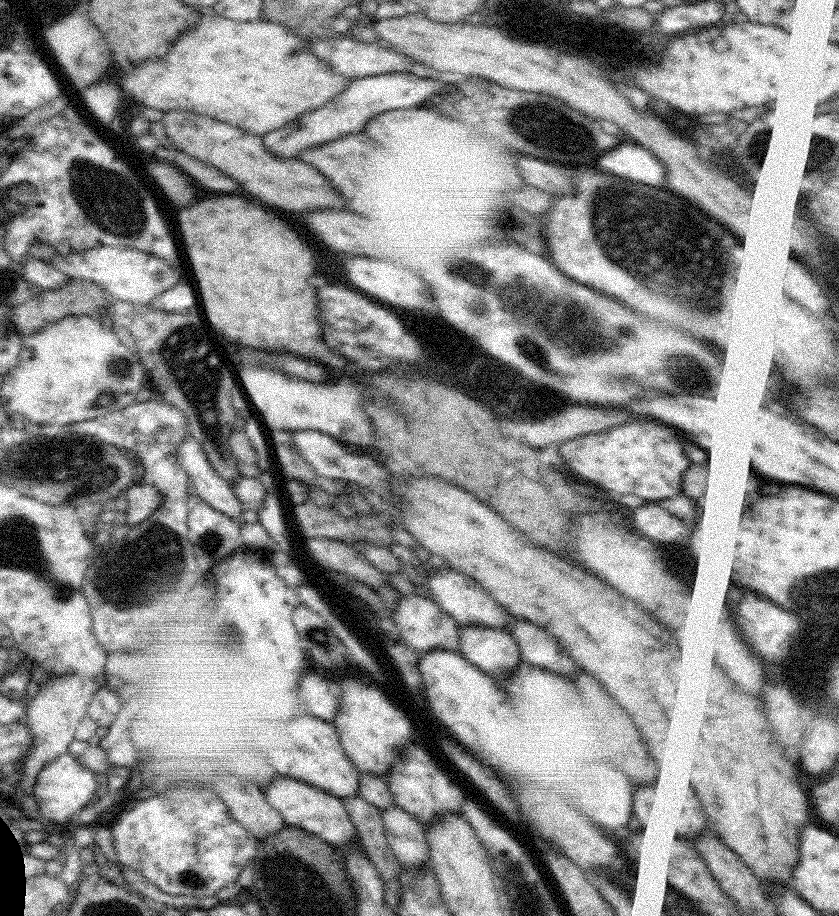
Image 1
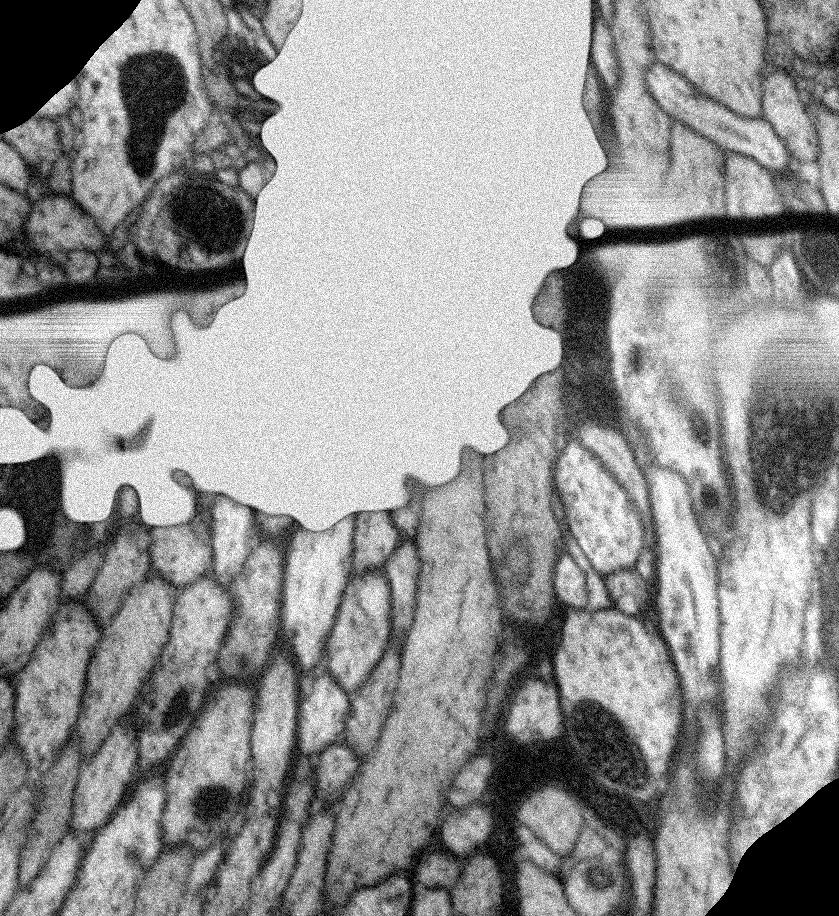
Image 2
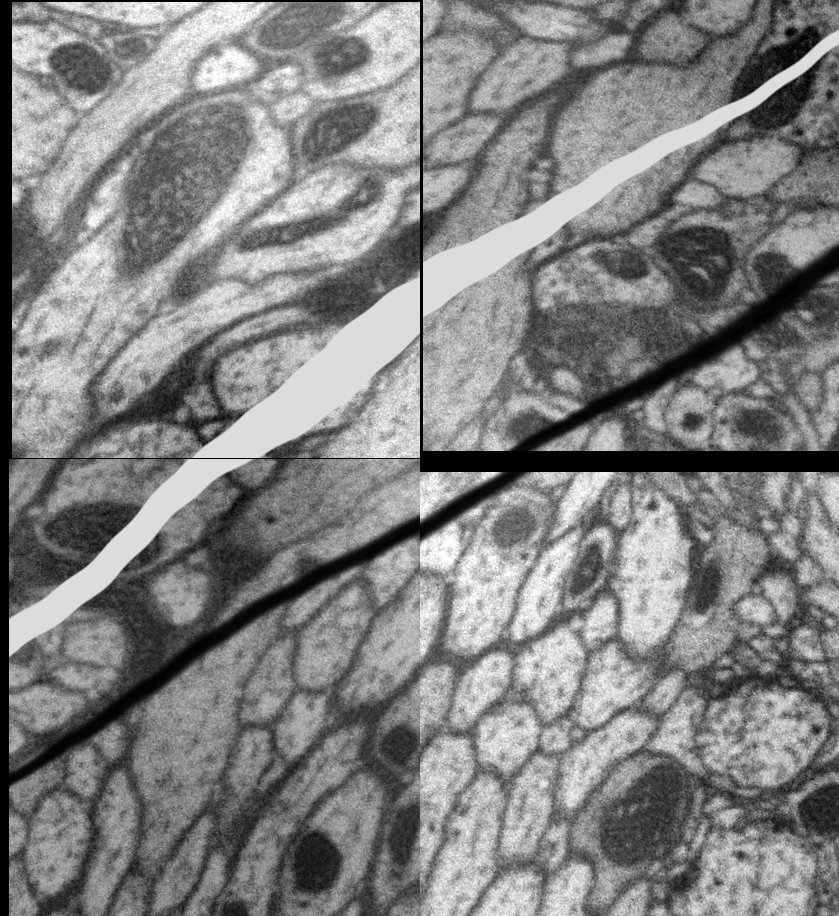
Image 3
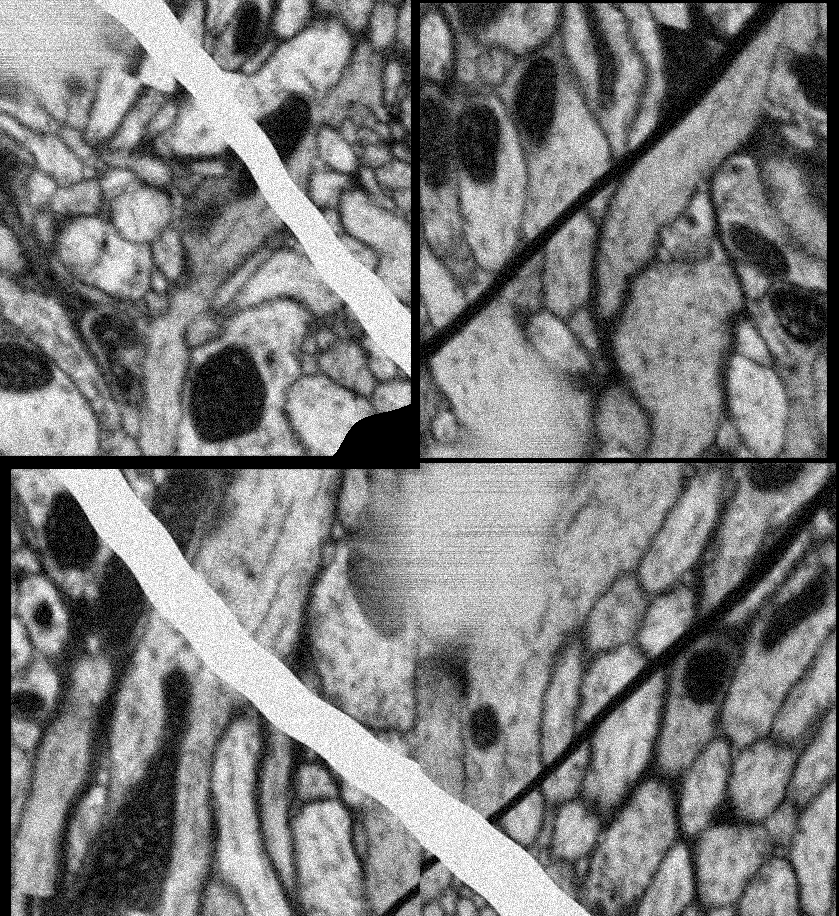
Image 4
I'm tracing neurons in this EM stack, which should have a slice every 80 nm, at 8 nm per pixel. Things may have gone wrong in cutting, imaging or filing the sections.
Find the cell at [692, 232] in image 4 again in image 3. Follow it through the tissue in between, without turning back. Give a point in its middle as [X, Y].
[550, 245]

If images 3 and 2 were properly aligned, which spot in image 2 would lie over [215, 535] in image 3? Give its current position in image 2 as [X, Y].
[548, 654]

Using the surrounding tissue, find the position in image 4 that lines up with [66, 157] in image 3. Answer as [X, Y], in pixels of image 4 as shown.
[34, 806]

